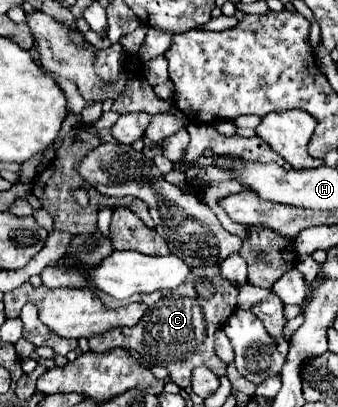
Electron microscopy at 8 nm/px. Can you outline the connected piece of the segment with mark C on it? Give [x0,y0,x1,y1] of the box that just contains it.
[89,268,237,388]

